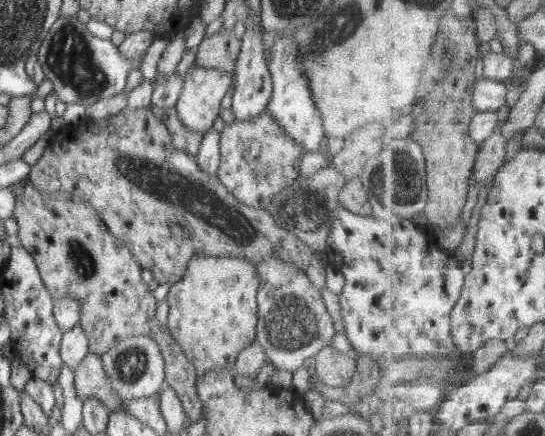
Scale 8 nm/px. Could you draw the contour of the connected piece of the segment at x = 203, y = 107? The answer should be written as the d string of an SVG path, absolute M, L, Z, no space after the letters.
M193 64L184 76L182 90L174 106L178 118L192 131L205 133L212 129L214 120L220 114L220 102L230 90L233 77L229 72L217 68L202 68Z

